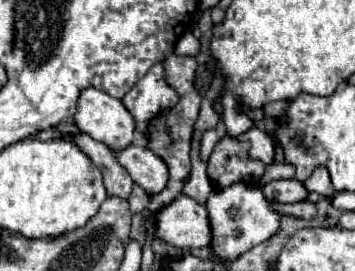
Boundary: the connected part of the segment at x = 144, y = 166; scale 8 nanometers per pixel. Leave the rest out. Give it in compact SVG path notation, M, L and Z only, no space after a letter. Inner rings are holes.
M128 146L116 154L116 160L126 168L132 180L148 194L158 194L168 184L168 166L160 156L154 156L148 148Z

